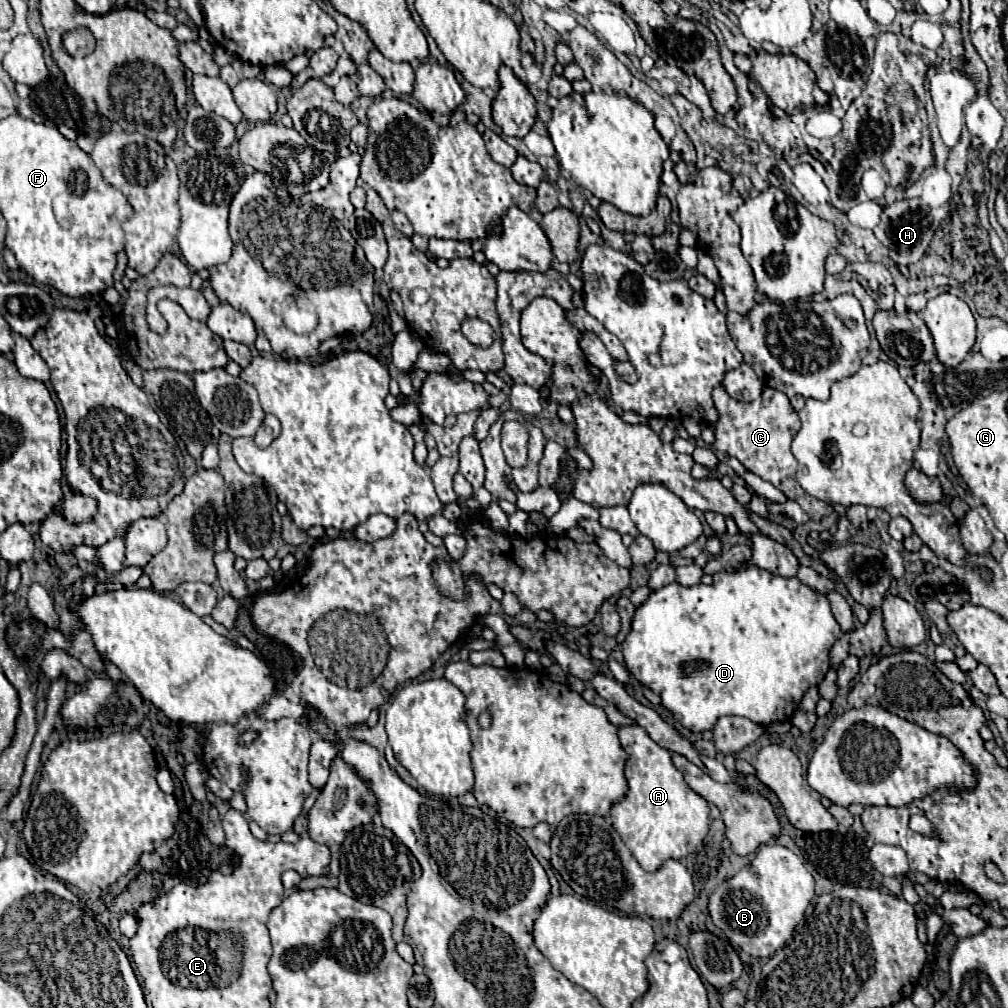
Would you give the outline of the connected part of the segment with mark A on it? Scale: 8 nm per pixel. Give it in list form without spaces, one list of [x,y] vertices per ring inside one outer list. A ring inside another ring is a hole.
[[[637,724],[623,726],[619,728],[619,740],[629,754],[625,766],[629,792],[611,808],[613,828],[629,846],[637,862],[647,872],[655,872],[665,860],[681,860],[705,840],[709,832],[709,804],[687,786],[683,774],[673,766],[671,754],[657,746],[645,728]]]

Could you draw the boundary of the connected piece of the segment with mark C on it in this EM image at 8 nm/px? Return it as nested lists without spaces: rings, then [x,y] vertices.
[[[719,384],[713,390],[713,402],[721,414],[719,422],[715,424],[715,442],[713,442],[715,450],[735,456],[749,472],[771,482],[789,500],[795,500],[811,520],[821,520],[833,512],[833,506],[805,494],[805,490],[801,490],[801,486],[795,480],[797,460],[791,454],[791,440],[797,434],[797,430],[801,428],[801,422],[799,422],[797,412],[793,410],[789,398],[783,392],[769,390],[769,392],[765,392],[765,400],[759,398],[759,400],[747,404],[747,402],[733,400],[725,392],[723,384]]]

